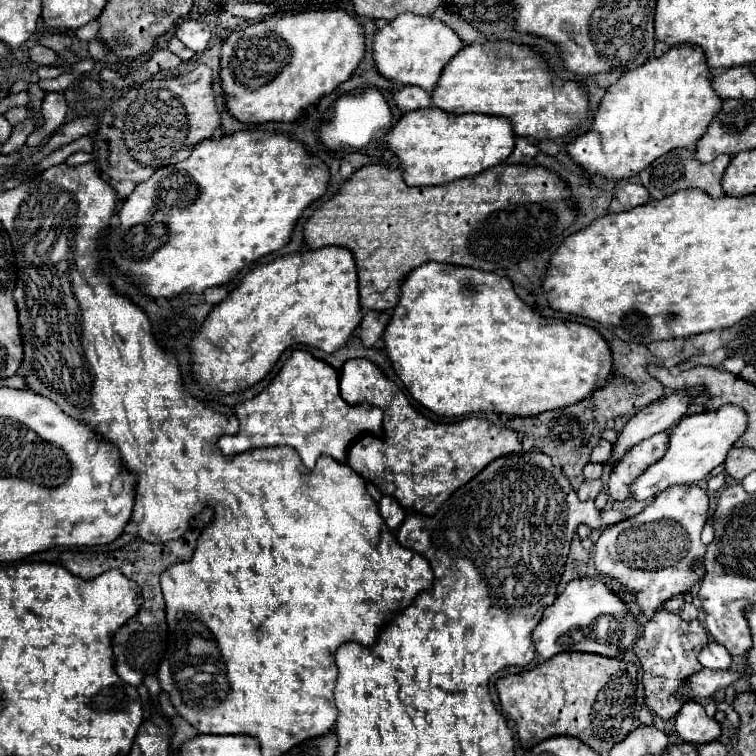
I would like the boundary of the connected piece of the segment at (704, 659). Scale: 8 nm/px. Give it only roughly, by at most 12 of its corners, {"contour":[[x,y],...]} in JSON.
{"contour":[[710,641],[698,661],[706,669],[730,669],[732,655]]}

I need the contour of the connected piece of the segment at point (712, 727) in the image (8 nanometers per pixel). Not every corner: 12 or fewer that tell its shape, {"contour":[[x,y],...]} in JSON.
{"contour":[[686,701],[674,729],[686,743],[718,739],[720,725],[698,701]]}

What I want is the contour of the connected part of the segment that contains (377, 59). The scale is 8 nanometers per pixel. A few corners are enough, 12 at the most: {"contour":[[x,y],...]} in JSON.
{"contour":[[404,13],[374,35],[398,85],[434,89],[464,47],[440,19]]}

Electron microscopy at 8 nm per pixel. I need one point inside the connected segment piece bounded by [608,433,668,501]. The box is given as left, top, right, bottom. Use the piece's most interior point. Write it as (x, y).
(640, 456)

